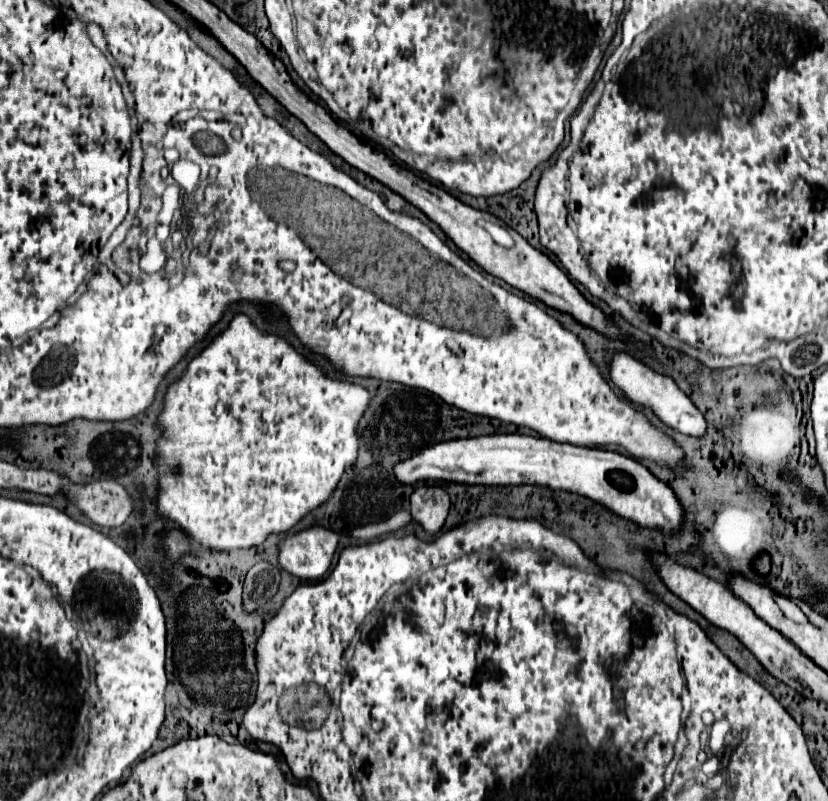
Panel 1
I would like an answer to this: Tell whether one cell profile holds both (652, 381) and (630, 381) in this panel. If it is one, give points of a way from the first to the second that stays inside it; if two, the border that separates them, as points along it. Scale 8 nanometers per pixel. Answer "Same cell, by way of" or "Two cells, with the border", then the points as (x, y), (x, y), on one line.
Same cell, by way of (641, 381)

